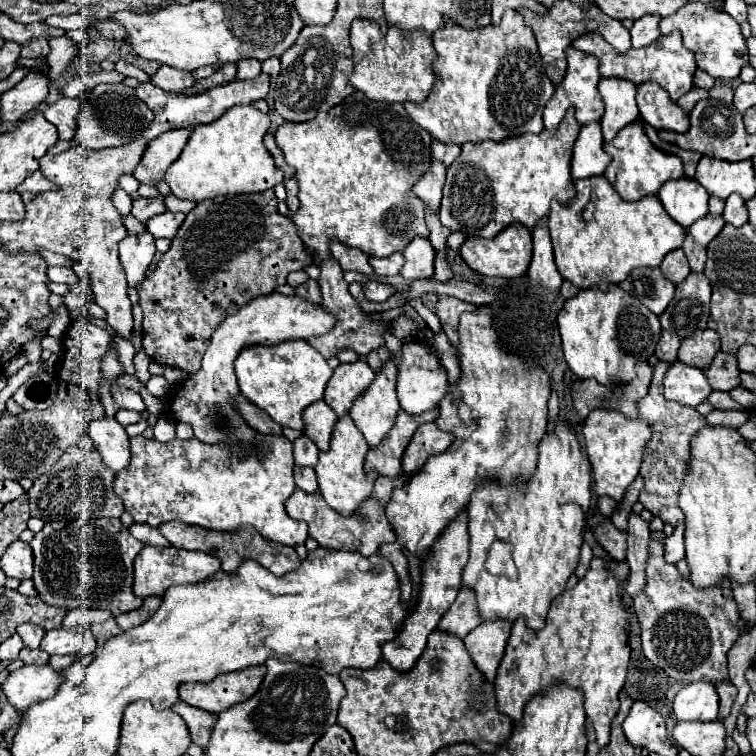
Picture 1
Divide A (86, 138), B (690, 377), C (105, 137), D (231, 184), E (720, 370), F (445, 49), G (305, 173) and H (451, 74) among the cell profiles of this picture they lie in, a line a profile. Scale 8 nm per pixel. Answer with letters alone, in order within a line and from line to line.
A C
B
D
E
F H
G

